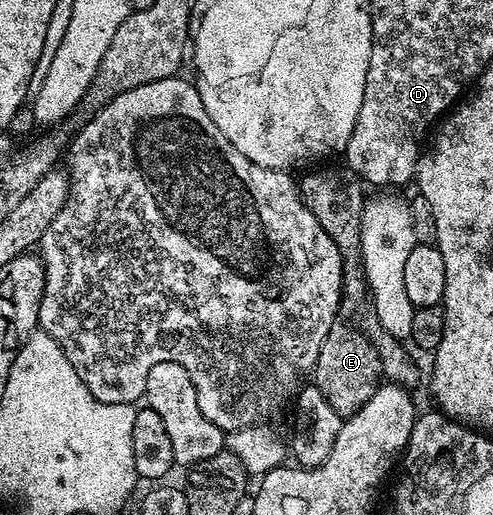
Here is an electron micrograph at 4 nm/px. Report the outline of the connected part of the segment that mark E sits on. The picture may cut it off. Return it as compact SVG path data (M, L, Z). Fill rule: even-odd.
M345 165L325 167L306 173L311 175L300 179L300 190L306 208L314 214L316 221L320 221L324 233L328 233L328 237L332 237L332 241L338 247L342 258L342 301L341 317L335 319L332 329L328 329L328 337L324 337L313 360L315 363L312 383L320 389L320 393L324 393L328 405L332 405L332 409L336 409L338 415L349 417L355 415L373 397L380 386L384 372L379 348L375 344L373 347L352 324L344 321L345 318L350 319L357 313L362 298L365 296L367 298L368 295L366 272L362 270L362 242L360 241L364 183L359 179L358 174Z

